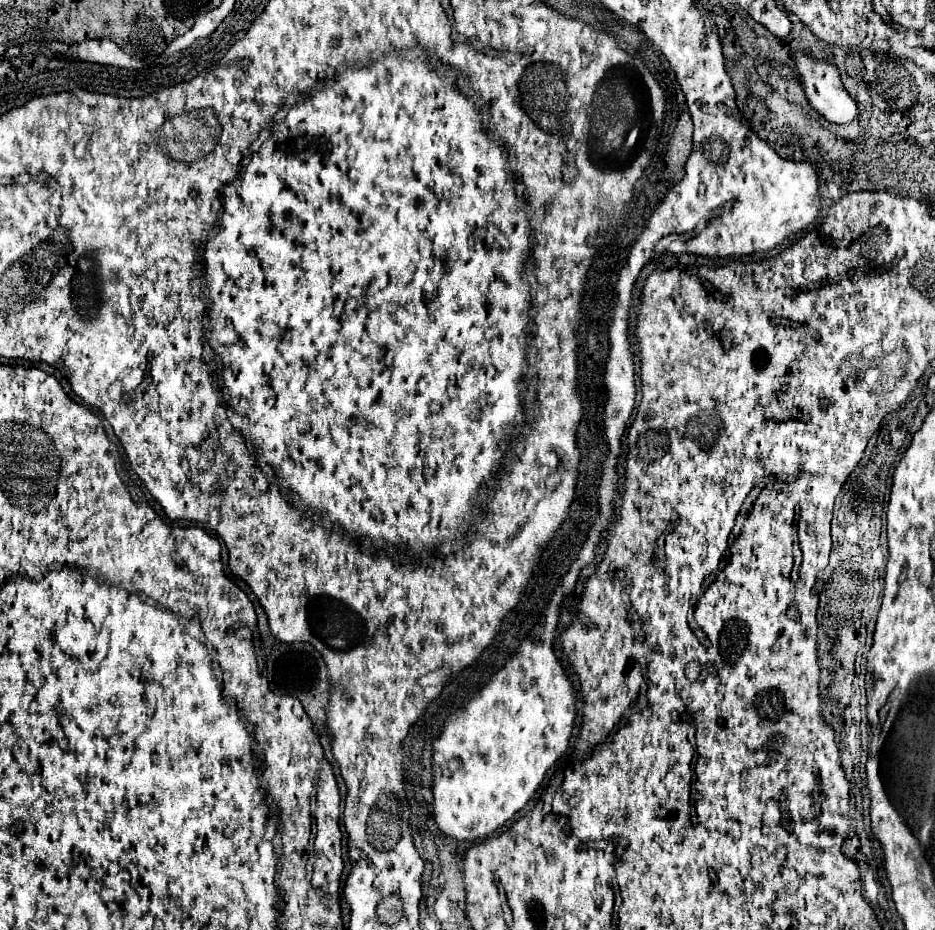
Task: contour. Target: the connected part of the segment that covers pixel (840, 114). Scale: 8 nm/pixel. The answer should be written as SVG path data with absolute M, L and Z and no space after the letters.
M795 51L793 59L795 59L795 73L799 77L799 83L805 91L805 97L807 97L809 105L831 123L853 121L855 115L857 115L857 105L855 105L853 97L847 93L847 89L843 87L843 81L841 81L841 75L839 75L837 67L829 61L817 61L805 51Z

